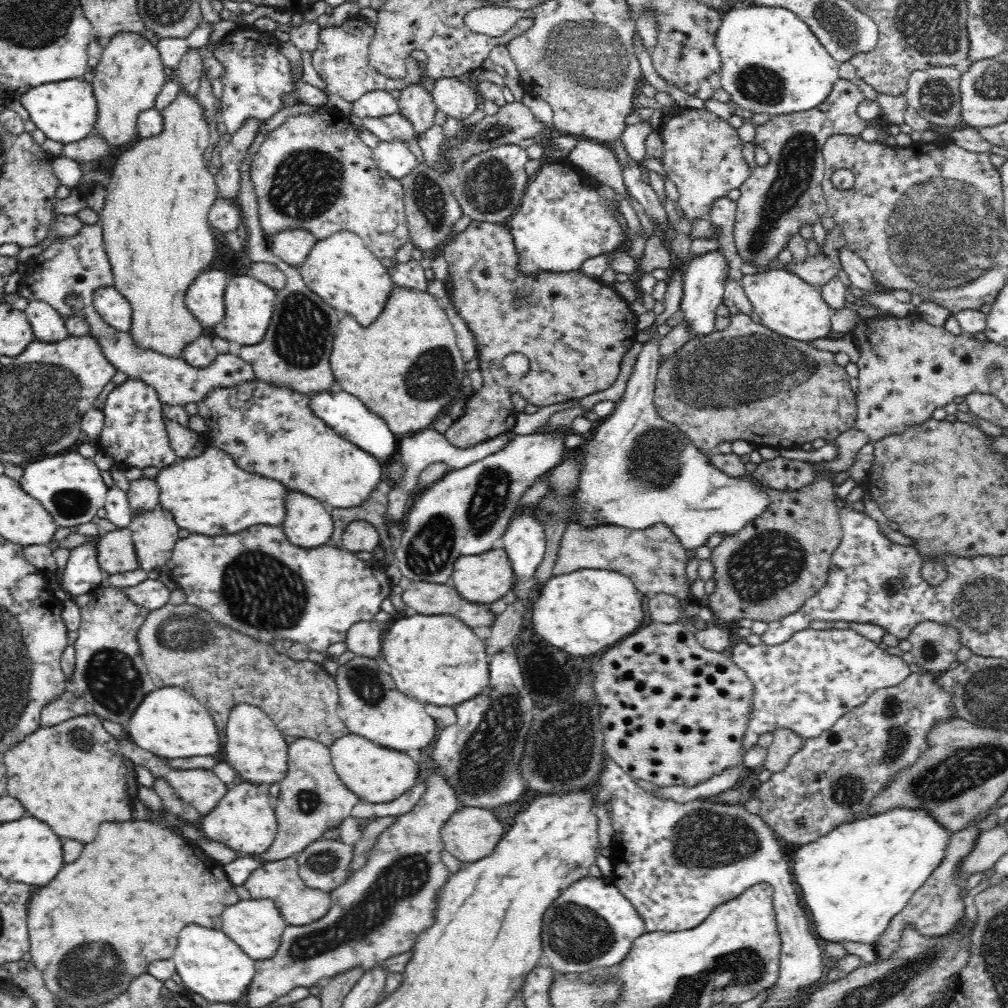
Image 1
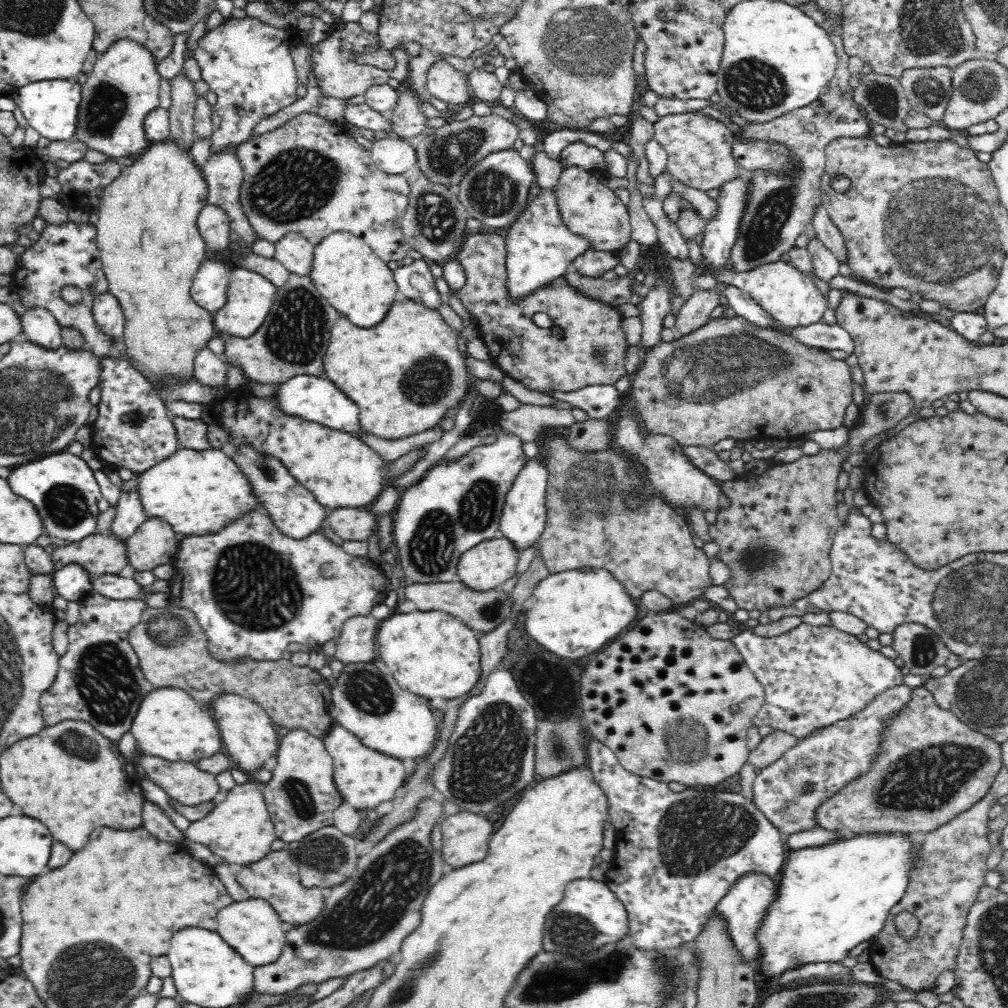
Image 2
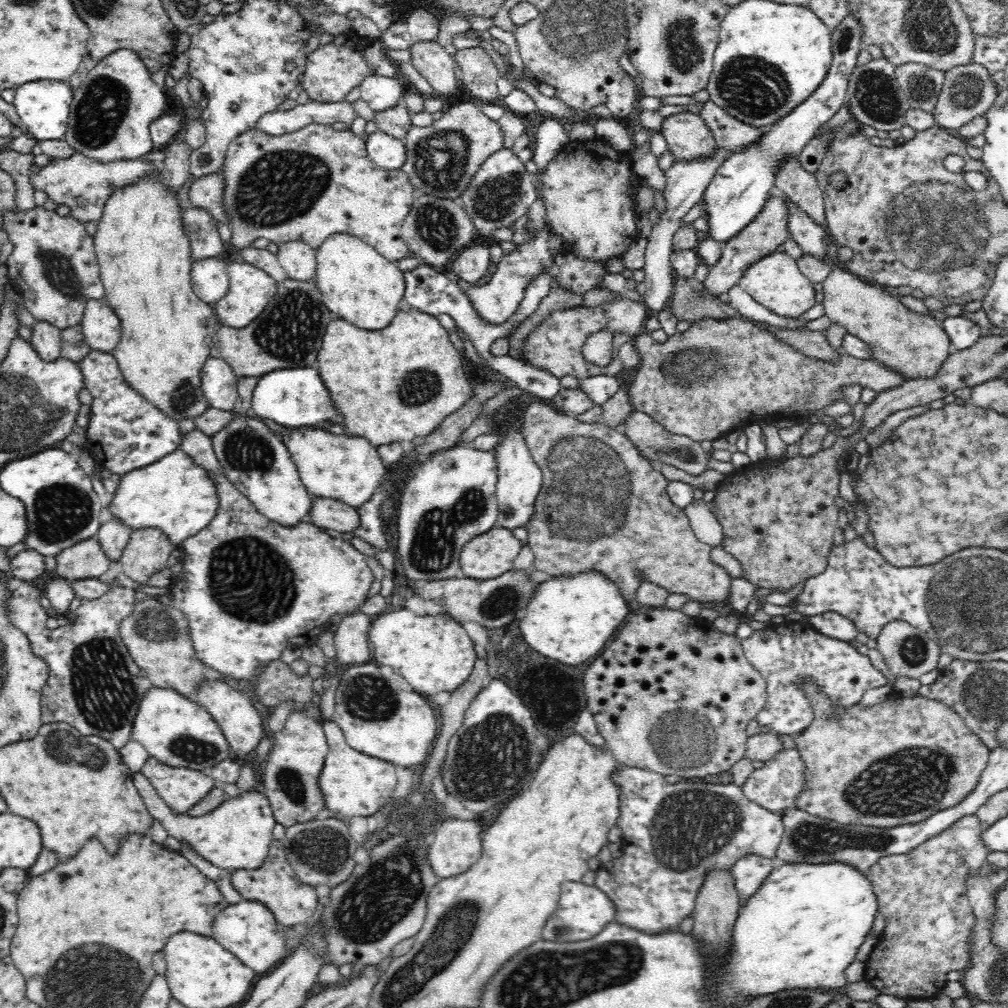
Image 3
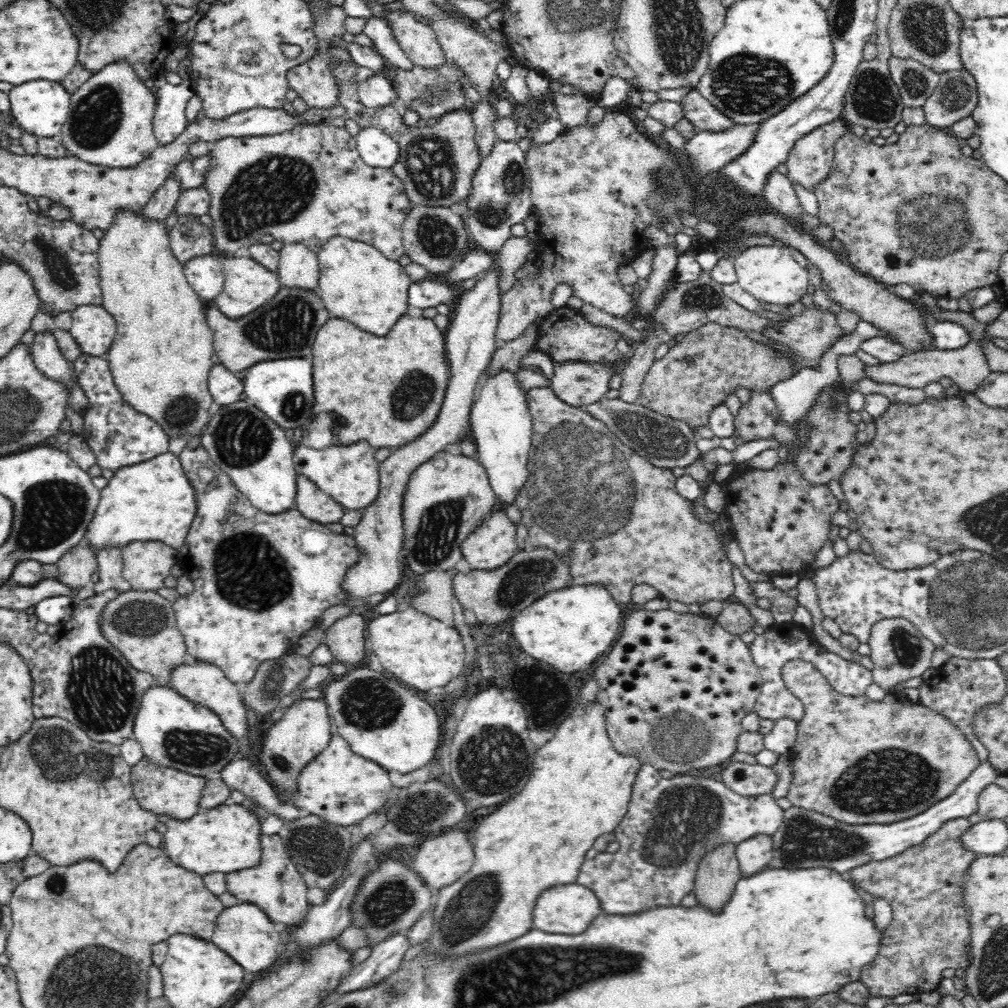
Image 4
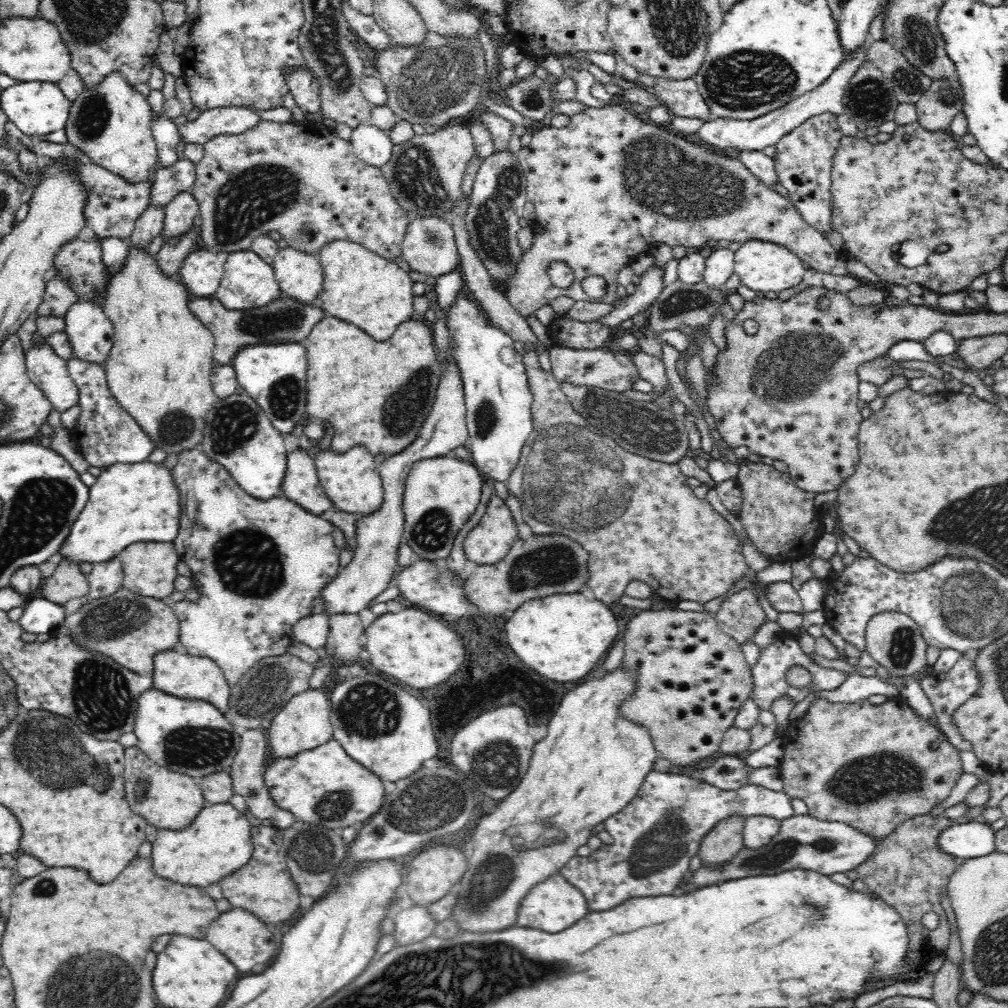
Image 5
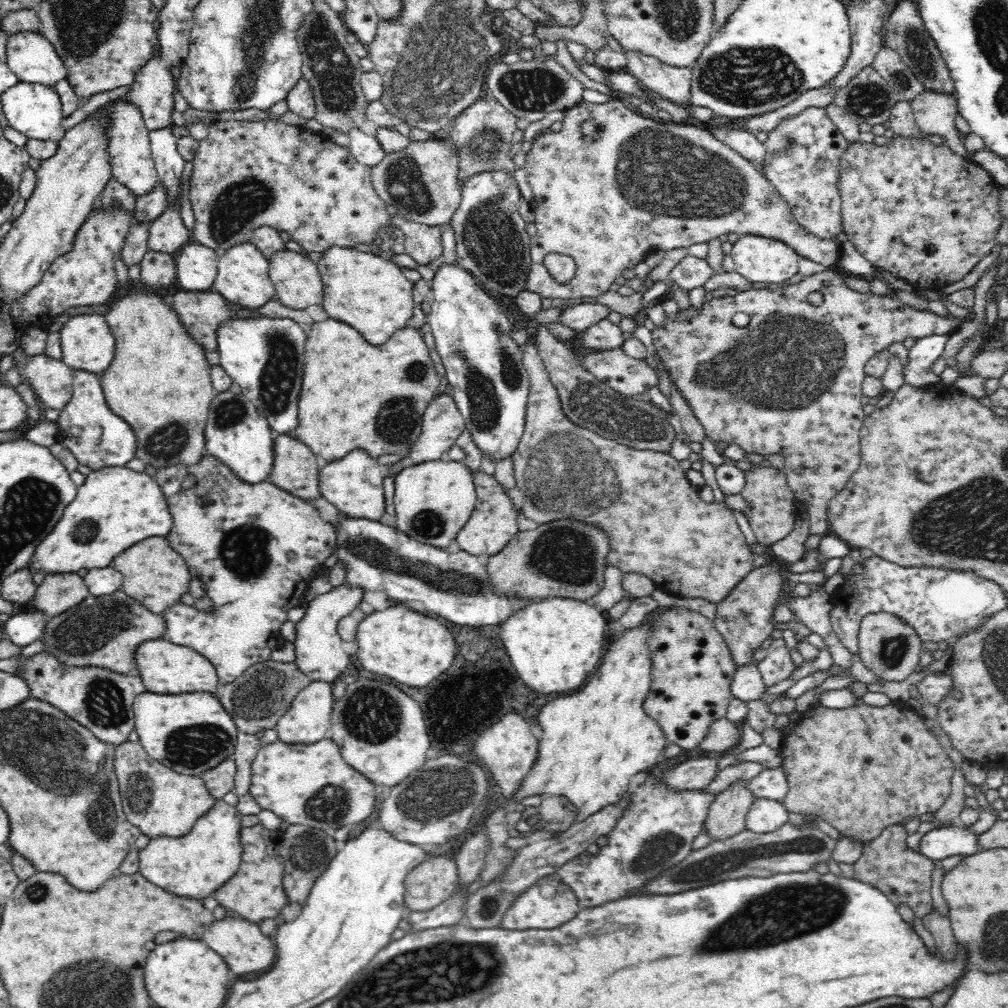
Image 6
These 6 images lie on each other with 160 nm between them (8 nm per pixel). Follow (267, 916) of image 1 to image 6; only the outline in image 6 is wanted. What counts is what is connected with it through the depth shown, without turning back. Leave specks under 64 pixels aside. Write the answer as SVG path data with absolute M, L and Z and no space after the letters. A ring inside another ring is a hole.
M226 917L214 921L207 928L208 932L203 934L202 940L208 942L208 946L216 950L228 962L230 972L252 974L258 970L266 970L277 960L276 944L268 936L264 936L262 927L263 925L250 922L242 917Z

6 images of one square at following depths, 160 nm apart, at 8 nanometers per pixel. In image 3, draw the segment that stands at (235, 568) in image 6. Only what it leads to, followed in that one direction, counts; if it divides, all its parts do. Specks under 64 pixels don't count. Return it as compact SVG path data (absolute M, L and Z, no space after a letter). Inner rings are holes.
M197 428L185 432L181 438L179 448L186 452L189 457L192 457L192 461L196 462L196 465L204 467L204 469L209 472L211 480L213 480L215 486L217 486L218 510L216 510L216 514L214 514L214 520L212 520L206 528L202 528L198 534L194 534L181 542L180 549L184 551L184 556L180 559L182 570L184 570L184 574L182 574L184 586L182 586L182 590L172 590L172 595L169 595L170 605L181 610L186 616L189 623L188 633L190 633L194 649L196 649L196 657L198 657L205 666L210 666L210 668L218 670L218 672L225 677L229 676L229 678L232 677L238 680L250 680L255 670L259 668L260 662L278 660L286 648L300 650L303 647L312 646L313 644L316 645L318 636L328 630L332 616L336 616L336 614L351 615L356 608L360 608L367 600L366 596L368 596L370 586L372 586L372 582L374 582L374 574L368 564L367 556L354 548L354 546L350 544L350 541L331 537L321 527L312 523L302 521L298 522L296 526L282 526L266 518L252 504L252 501L248 500L246 496L240 493L240 491L228 481L228 478L226 478L223 472L223 468L216 458L216 453L212 446L212 439L204 432Z

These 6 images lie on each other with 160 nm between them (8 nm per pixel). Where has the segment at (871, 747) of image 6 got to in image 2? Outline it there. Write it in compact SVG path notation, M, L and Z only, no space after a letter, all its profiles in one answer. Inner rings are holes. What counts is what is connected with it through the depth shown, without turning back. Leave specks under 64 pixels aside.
M923 686L913 688L910 702L884 724L880 741L880 752L872 758L870 770L818 806L816 820L820 827L848 834L930 833L982 800L1002 770L1002 745L972 730L953 712L942 710Z

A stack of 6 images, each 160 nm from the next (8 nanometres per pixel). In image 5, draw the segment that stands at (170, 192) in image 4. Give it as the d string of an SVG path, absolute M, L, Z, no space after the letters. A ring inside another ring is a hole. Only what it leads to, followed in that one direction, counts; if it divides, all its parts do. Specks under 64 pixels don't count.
M149 205L136 219L132 234L127 237L132 247L147 248L153 238L162 233L164 226L164 207Z

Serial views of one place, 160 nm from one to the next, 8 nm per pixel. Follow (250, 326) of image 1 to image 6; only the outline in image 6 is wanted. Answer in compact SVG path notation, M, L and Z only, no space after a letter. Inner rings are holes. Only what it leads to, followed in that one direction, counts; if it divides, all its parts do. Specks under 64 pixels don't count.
M242 242L219 253L218 268L213 288L226 300L240 304L246 308L254 309L264 306L266 302L275 298L276 291L270 280L269 260L254 246L252 242Z

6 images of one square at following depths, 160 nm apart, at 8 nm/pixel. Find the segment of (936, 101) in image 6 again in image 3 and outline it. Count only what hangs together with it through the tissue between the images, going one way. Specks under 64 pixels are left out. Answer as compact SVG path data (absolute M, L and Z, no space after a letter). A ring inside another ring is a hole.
M974 62L955 66L945 72L942 92L932 110L932 116L935 118L937 126L959 129L964 124L972 122L976 116L983 116L984 112L994 104L996 96L998 96L996 83L992 81L990 71L986 67Z

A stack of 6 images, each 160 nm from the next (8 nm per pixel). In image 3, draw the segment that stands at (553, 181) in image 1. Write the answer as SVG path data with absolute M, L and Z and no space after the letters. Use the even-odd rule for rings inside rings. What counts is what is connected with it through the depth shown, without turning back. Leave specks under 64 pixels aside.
M546 222L546 225L535 235L528 237L523 245L518 245L501 258L495 273L487 284L476 287L475 283L464 282L462 279L459 279L457 283L462 286L463 291L472 302L472 308L478 311L482 319L488 321L490 325L504 324L523 302L524 292L530 280L534 280L538 272L553 271L554 258L562 252L564 252L562 237L552 233Z

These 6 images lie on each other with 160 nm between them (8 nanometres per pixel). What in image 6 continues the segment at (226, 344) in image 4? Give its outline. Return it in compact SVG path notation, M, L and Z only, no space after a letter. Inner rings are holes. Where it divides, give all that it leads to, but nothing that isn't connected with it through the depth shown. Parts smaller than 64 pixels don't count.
M214 290L178 291L172 298L172 309L188 329L188 333L205 351L217 352L216 330L224 320L230 318L256 318L258 311L232 310L226 299Z

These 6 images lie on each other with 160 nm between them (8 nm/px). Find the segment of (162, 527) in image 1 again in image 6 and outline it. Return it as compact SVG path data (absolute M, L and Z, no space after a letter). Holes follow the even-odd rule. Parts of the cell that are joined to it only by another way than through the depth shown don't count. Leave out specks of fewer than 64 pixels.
M166 537L136 542L116 557L114 568L123 574L121 589L124 593L144 603L155 614L163 613L180 601L182 594L188 592L192 578L184 557L172 548Z

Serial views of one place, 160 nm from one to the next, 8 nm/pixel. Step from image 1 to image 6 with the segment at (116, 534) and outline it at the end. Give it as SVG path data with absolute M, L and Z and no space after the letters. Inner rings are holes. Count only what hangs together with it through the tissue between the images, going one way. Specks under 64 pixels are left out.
M77 573L47 574L36 588L32 606L52 618L80 604L88 595L89 588Z

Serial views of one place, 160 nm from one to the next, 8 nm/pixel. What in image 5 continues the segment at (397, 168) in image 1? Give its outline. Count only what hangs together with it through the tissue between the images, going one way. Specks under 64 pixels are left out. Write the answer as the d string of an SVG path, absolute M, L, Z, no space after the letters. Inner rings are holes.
M366 123L354 128L351 136L349 143L362 162L381 168L390 160L395 145L385 130Z

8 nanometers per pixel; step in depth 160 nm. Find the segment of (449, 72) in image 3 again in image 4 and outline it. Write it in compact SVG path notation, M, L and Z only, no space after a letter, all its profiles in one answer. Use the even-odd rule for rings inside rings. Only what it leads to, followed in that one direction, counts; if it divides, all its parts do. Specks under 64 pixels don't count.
M387 4L389 10L384 19L390 23L392 33L402 50L415 66L429 68L429 70L440 68L448 60L434 29L430 25L420 23L415 19L415 14L408 10L392 11L395 6L400 4Z

